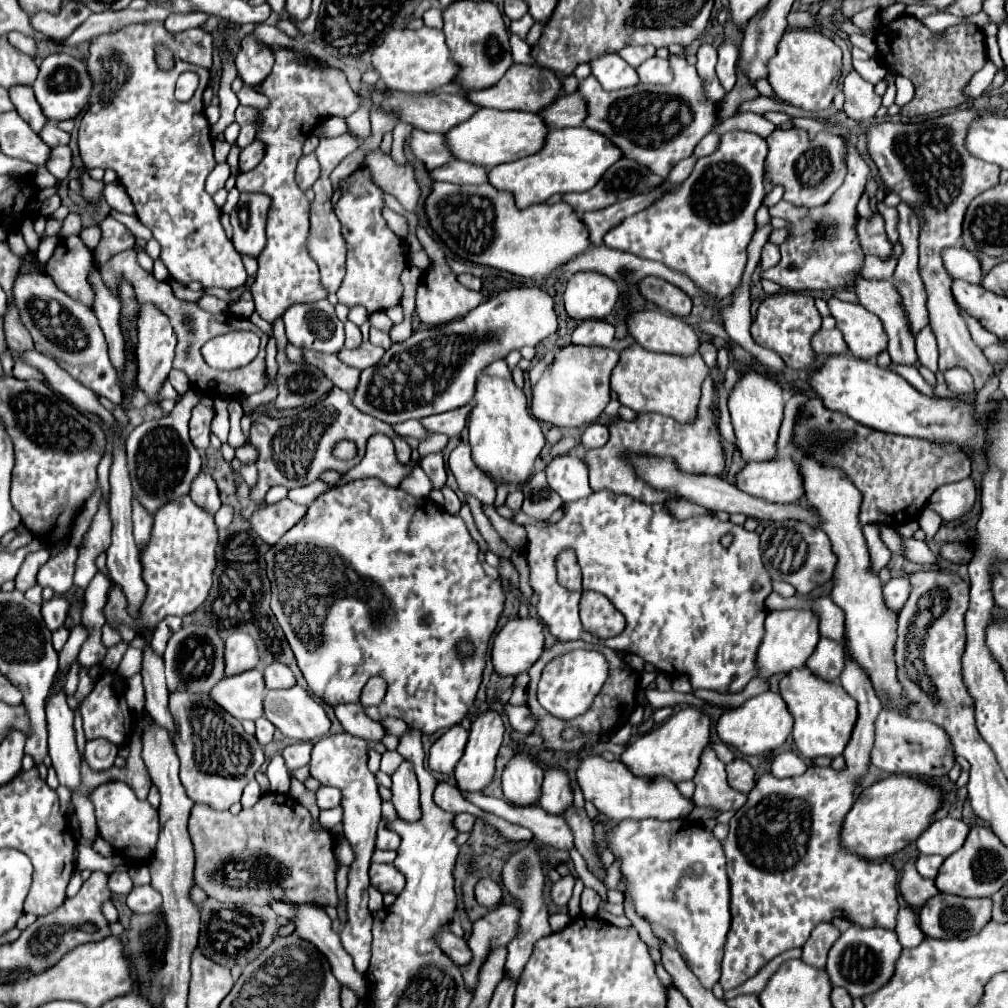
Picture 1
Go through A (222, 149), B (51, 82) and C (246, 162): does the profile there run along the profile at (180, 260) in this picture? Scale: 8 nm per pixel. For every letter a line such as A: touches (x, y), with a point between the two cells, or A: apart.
A: touches (213, 152)
B: touches (91, 83)
C: apart

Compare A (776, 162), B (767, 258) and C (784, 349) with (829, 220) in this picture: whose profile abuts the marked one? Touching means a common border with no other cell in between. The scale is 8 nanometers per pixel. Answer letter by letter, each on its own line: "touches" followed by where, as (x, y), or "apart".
A: touches (833, 193)
B: touches (777, 263)
C: touches (794, 291)

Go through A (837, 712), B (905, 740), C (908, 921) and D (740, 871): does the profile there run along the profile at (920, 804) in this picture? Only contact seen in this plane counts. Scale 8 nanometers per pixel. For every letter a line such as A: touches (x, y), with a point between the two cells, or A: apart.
A: apart
B: touches (912, 776)
C: apart
D: touches (849, 849)

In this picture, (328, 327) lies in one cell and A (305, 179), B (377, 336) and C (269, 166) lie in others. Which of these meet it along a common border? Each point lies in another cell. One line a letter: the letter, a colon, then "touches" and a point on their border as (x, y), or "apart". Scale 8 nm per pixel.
A: apart
B: apart
C: touches (302, 302)

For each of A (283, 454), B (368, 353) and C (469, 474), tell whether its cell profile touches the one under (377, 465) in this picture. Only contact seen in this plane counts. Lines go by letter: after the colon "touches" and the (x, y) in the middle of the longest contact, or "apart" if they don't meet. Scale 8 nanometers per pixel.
A: touches (365, 451)
B: apart
C: apart

